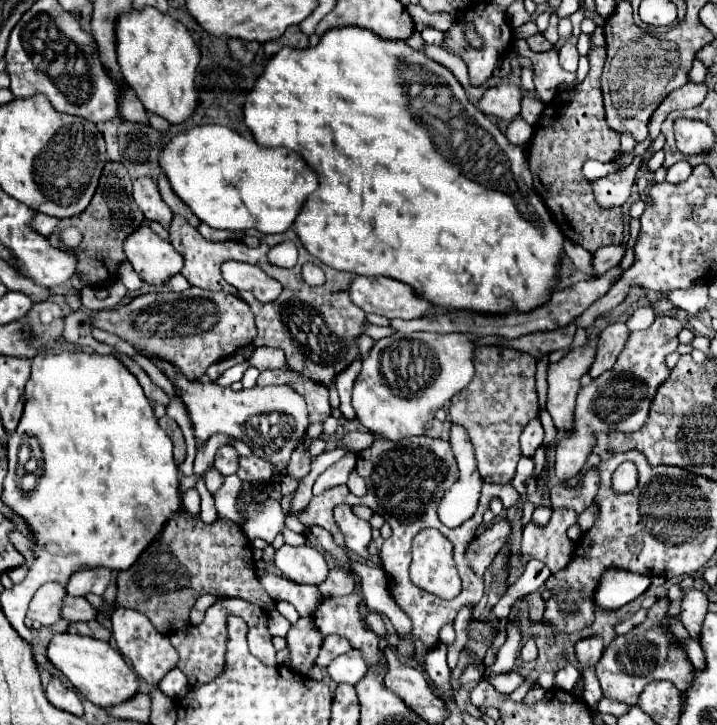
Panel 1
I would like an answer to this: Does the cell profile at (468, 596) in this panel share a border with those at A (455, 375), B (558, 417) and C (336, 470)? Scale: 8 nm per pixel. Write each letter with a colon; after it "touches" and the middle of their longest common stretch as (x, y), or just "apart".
A: touches (399, 440)
B: apart
C: touches (329, 488)

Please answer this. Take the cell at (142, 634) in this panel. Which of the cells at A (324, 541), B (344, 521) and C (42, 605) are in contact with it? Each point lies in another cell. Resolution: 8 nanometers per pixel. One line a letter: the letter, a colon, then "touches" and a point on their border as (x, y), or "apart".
A: apart
B: apart
C: apart

